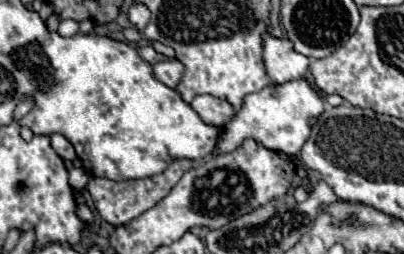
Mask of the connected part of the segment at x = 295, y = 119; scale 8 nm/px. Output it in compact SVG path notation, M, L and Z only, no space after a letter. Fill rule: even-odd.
M307 78L289 80L285 84L269 84L261 92L249 94L245 98L241 110L223 127L220 132L217 150L221 154L233 152L241 146L243 140L253 138L261 146L277 152L285 152L297 156L301 146L307 142L311 134L311 126L321 116L325 100L321 94L307 82Z

